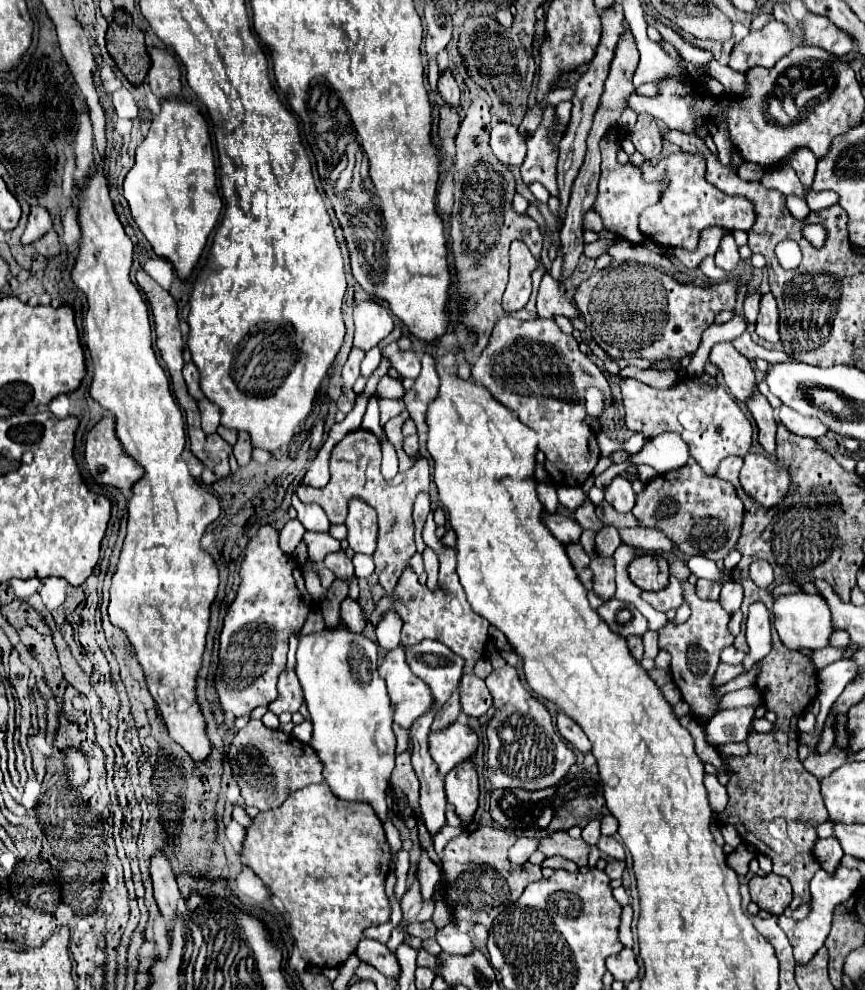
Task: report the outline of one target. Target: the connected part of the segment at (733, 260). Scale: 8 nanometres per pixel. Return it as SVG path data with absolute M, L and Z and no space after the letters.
M727 234L727 236L723 238L723 242L721 242L717 254L715 254L715 262L717 262L717 266L723 268L725 272L731 272L731 270L739 264L739 260L741 260L741 258L739 258L739 248L737 248L733 236Z

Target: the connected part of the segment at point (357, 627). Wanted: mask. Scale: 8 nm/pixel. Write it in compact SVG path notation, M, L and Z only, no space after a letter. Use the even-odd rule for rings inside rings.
M345 598L341 602L341 622L343 622L345 630L349 630L353 634L361 634L365 628L365 622L361 618L361 606L357 602L353 602L351 598Z

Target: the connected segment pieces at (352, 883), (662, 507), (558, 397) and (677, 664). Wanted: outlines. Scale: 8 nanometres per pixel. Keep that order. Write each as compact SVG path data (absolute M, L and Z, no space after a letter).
M325 782L301 788L279 808L259 812L247 828L243 842L247 866L273 890L285 904L291 934L301 958L313 966L339 966L363 940L363 930L389 922L391 900L385 894L385 878L391 864L391 850L375 810L365 802L345 802L331 794Z
M695 460L677 470L657 474L647 482L643 492L637 494L633 510L639 526L661 530L683 554L705 556L713 562L723 560L735 550L745 514L735 486L717 476L705 476Z
M503 316L495 324L487 348L481 352L479 360L475 362L471 380L489 386L489 390L495 392L495 398L501 404L511 408L523 424L539 432L539 436L543 438L539 440L539 450L547 456L545 468L557 486L581 486L589 478L591 470L599 460L599 448L593 430L589 428L589 424L583 424L585 420L583 390L587 390L587 386L603 388L609 394L609 404L611 404L611 390L603 372L593 364L589 356L579 352L577 340L571 334L563 334L555 324L555 320L537 318L533 322L523 322L511 316Z
M685 582L685 600L691 604L691 618L685 622L685 624L679 624L679 626L673 626L671 622L659 630L659 648L667 650L673 660L671 660L671 676L673 676L673 682L677 684L677 688L681 690L681 696L683 700L689 704L691 708L691 714L695 718L701 720L701 724L707 724L709 718L717 712L719 708L719 702L721 702L721 696L715 694L715 688L713 688L713 676L715 676L715 670L717 670L717 664L719 664L719 654L725 646L733 644L733 634L727 630L727 624L729 624L729 618L731 614L727 614L719 602L707 602L707 600L699 600L697 594L695 594L695 586L693 584L687 584Z

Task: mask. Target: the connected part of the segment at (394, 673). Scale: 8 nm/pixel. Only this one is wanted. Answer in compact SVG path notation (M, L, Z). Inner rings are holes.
M401 646L387 652L379 664L379 676L387 682L389 696L395 702L395 724L401 728L409 730L419 716L433 710L435 698L429 686L411 672Z

